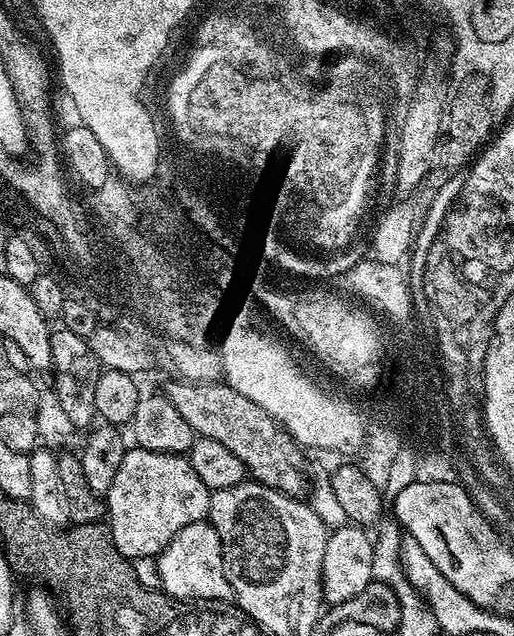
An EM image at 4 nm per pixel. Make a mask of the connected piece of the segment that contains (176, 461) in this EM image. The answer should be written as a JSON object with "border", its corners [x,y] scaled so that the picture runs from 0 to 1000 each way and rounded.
{"border":[[[249,706],[204,778],[206,819],[222,855],[241,876],[300,879],[352,830],[393,821],[411,805],[412,772],[391,761],[370,725],[352,714]]]}

